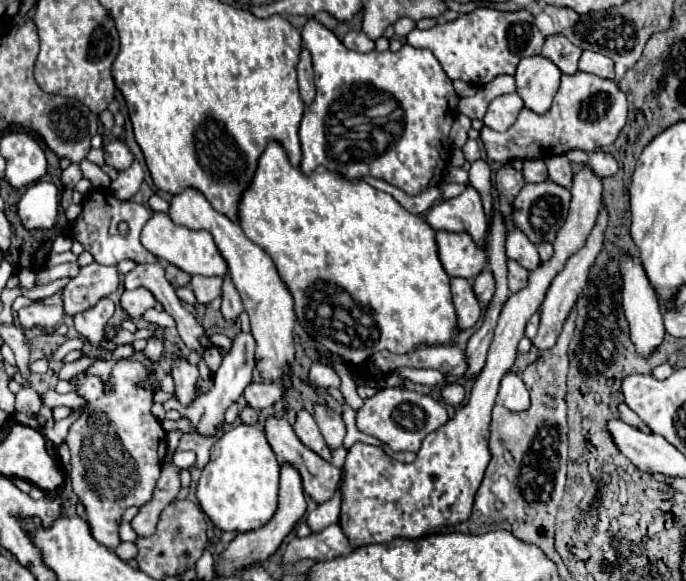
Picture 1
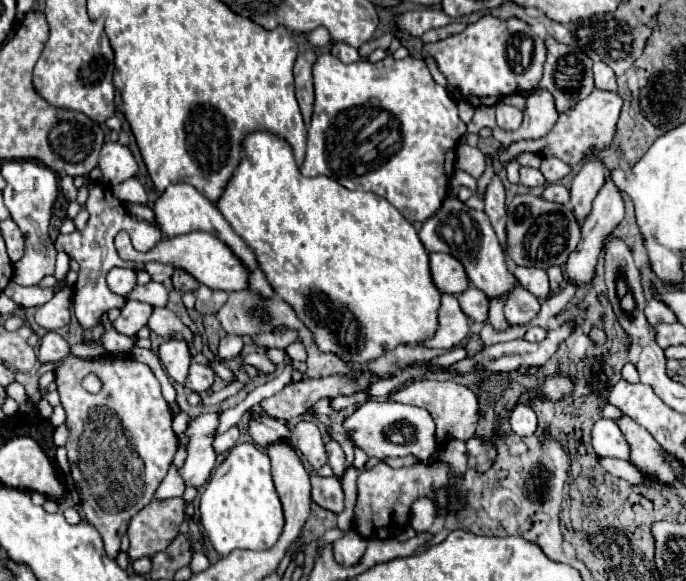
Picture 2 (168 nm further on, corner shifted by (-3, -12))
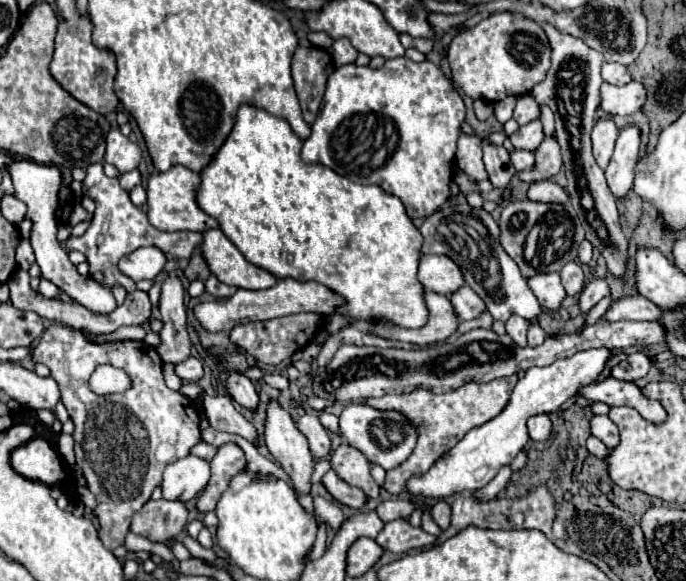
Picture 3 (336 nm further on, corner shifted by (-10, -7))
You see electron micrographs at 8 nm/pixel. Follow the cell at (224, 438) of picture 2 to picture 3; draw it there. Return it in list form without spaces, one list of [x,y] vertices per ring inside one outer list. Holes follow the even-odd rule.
[[[200,441],[198,445],[194,445],[191,450],[191,454],[196,455],[196,457],[202,457],[202,459],[212,459],[216,455],[218,447],[216,445],[210,445],[206,441]]]

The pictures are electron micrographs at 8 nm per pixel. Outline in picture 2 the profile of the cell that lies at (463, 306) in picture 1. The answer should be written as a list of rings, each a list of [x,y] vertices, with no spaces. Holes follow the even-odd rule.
[[[441,294],[441,306],[437,312],[439,328],[433,338],[421,342],[427,348],[445,348],[451,350],[459,346],[469,336],[469,320],[463,316],[459,302],[451,294]]]

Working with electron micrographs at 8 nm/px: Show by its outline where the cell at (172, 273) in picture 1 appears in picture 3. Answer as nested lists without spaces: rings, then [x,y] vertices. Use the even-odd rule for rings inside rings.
[[[194,251],[194,255],[190,257],[190,263],[188,263],[188,267],[184,269],[184,275],[186,275],[188,281],[194,281],[194,279],[206,281],[206,279],[210,277],[210,269],[208,269],[204,257],[202,257],[198,251]]]

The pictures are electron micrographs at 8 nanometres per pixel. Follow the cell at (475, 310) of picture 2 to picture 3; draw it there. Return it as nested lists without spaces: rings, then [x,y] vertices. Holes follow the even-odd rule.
[[[464,285],[460,287],[452,297],[450,297],[458,317],[462,321],[466,319],[476,319],[480,317],[484,311],[486,311],[486,303],[482,303],[482,297],[470,287],[470,285]]]

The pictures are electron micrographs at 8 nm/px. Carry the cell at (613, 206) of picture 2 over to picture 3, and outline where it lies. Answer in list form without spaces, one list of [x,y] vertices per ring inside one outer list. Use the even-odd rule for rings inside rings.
[[[628,125],[620,131],[616,139],[616,149],[606,167],[606,181],[616,199],[624,199],[634,185],[634,165],[638,161],[640,131],[634,125]]]

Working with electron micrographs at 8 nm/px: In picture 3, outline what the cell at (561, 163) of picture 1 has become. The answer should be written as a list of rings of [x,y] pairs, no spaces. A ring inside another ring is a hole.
[[[538,181],[530,185],[528,199],[542,201],[542,203],[566,203],[568,193],[564,191],[564,187],[560,187],[554,181]]]

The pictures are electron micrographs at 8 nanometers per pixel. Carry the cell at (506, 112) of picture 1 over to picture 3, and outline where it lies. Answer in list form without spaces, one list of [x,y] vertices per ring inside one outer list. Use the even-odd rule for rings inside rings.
[[[522,95],[514,107],[514,119],[518,121],[518,125],[526,125],[538,117],[540,117],[538,103],[532,101],[530,95]]]

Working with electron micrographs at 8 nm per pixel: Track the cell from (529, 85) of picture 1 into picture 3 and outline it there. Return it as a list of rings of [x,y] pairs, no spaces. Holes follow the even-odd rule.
[[[536,119],[534,123],[526,123],[522,125],[516,133],[512,133],[508,137],[512,141],[512,145],[516,149],[526,149],[526,151],[536,151],[538,145],[544,141],[544,129],[540,119]]]

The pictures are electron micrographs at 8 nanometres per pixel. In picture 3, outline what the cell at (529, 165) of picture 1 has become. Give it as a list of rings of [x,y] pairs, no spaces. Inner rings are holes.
[[[512,151],[510,159],[512,159],[512,165],[516,167],[516,171],[534,169],[534,153],[532,151]]]

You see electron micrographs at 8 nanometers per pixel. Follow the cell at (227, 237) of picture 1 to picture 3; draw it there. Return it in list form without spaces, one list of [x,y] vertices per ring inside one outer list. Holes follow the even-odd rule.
[[[174,165],[166,173],[152,175],[148,179],[148,219],[160,231],[206,231],[206,227],[216,229],[218,221],[204,213],[196,201],[200,187],[200,175],[182,167]]]

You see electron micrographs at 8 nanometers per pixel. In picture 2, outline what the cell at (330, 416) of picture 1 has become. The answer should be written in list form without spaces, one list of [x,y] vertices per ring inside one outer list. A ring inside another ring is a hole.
[[[335,440],[327,442],[327,462],[329,462],[329,466],[333,468],[333,474],[335,474],[337,478],[341,478],[341,476],[345,474],[345,470],[347,470],[345,454],[343,454],[341,446],[335,444]]]

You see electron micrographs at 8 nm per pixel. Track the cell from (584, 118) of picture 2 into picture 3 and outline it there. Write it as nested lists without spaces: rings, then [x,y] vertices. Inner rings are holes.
[[[630,81],[628,85],[616,87],[610,83],[602,83],[600,87],[600,109],[606,115],[632,115],[646,101],[646,91],[642,83]]]

